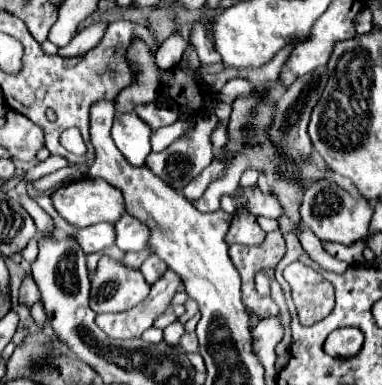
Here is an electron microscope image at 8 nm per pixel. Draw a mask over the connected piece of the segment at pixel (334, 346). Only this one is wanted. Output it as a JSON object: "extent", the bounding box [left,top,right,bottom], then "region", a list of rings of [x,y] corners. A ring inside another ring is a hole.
{"extent":[325,326,363,358],"region":[[[351,326],[331,332],[331,336],[325,342],[325,352],[337,358],[351,358],[361,350],[361,346],[363,346],[363,332]]]}

